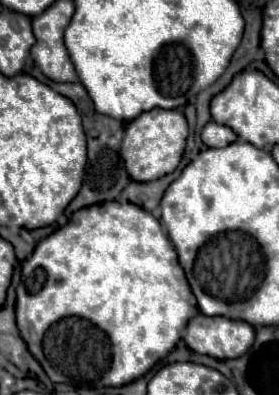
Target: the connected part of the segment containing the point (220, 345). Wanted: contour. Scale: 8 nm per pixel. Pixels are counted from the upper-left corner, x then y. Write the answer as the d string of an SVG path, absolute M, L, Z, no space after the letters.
M197 314L193 320L189 320L183 340L197 354L229 360L243 356L251 348L255 330L251 324L241 320L229 320L223 316L209 318L205 314Z

